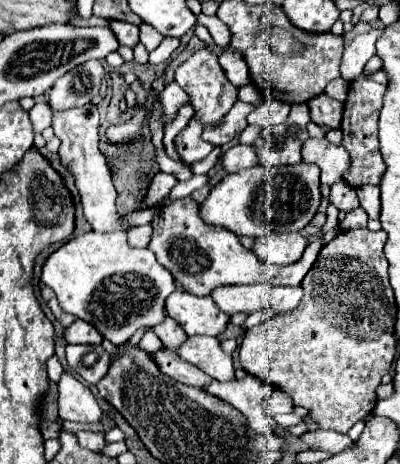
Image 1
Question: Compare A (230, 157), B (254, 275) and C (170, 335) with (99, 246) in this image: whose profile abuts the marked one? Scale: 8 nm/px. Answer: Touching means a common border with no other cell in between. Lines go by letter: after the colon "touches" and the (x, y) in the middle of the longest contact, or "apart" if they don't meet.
A: apart
B: touches (164, 266)
C: touches (159, 323)

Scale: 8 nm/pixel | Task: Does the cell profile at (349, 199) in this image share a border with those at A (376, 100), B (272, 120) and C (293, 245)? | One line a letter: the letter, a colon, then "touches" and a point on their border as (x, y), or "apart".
A: touches (348, 184)
B: apart
C: apart

